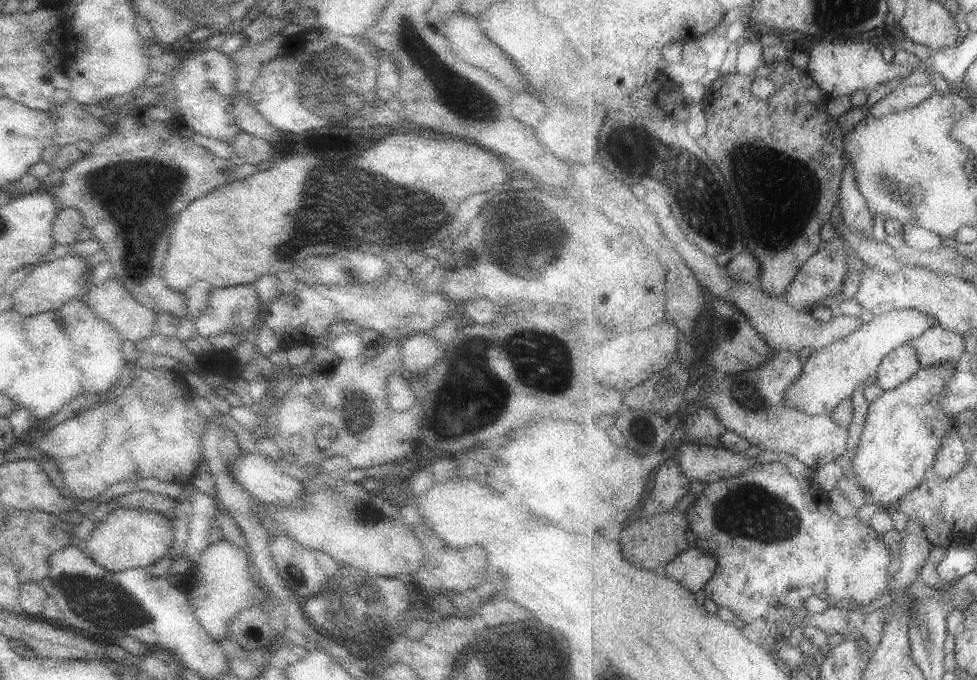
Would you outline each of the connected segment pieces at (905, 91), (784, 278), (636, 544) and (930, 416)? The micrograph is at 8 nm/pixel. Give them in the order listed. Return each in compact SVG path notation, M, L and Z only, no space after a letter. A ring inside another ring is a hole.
M902 86L896 90L896 94L889 94L883 98L876 106L870 108L870 114L875 117L888 116L892 113L901 113L926 102L931 96L934 96L936 86Z
M790 61L782 62L768 62L765 64L766 68L762 68L758 74L754 76L744 76L744 74L728 74L722 78L722 88L716 86L712 92L708 90L705 96L707 117L709 120L708 130L706 136L701 136L700 140L704 140L704 148L706 152L716 160L716 164L724 170L726 178L728 178L728 184L730 188L734 190L734 196L738 200L738 206L742 212L742 220L744 220L744 232L748 242L748 251L754 253L763 264L763 271L756 287L764 289L769 295L776 297L786 297L786 292L790 288L791 284L795 281L795 278L799 276L799 272L808 261L811 260L816 254L822 252L825 246L822 243L822 230L824 226L831 222L835 213L839 211L838 204L840 204L840 196L842 196L842 182L844 182L844 170L846 170L846 158L844 139L844 128L840 125L840 118L835 117L828 111L828 104L832 98L820 85L816 82L816 79L807 70L802 71ZM766 74L766 78L770 78L774 84L776 84L776 92L770 96L770 98L760 98L754 94L754 82L756 78L762 78Z
M672 510L668 514L660 514L654 518L640 518L622 532L624 556L640 568L650 568L650 570L666 568L692 546L692 544L688 544L690 542L688 540L688 534L691 532L690 524L686 514L682 514L678 510Z
M950 361L933 367L922 367L915 377L900 383L900 386L886 391L883 395L880 394L880 398L870 405L860 446L854 457L851 477L878 508L892 509L933 475L943 446L948 444L952 430L959 426L957 418L947 415L945 410L941 409L941 398L949 391L949 386L957 375L958 369Z

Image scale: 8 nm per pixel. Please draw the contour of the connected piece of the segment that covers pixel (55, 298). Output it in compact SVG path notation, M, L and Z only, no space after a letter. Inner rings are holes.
M69 254L49 263L36 266L13 292L13 308L24 317L33 317L42 312L62 308L68 301L75 299L83 288L82 278L85 264L79 255Z

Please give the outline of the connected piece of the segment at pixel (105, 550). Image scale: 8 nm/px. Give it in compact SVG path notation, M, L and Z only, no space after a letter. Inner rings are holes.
M115 506L102 523L96 523L92 537L83 544L88 555L108 572L122 572L129 568L148 569L160 558L172 556L175 539L173 522L158 511L120 508Z

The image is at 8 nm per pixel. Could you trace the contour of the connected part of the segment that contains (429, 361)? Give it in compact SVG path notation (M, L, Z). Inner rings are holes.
M432 334L408 335L402 344L404 368L415 375L427 374L442 357L442 346Z

